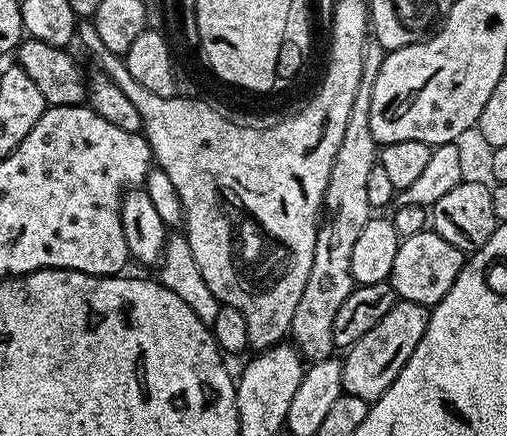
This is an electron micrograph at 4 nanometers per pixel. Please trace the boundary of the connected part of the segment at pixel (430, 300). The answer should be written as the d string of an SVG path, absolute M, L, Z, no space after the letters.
M425 230L401 240L398 254L394 254L394 270L390 283L399 299L435 306L442 298L446 298L450 286L454 286L465 263L465 253L461 252L458 246L450 246L446 238L442 238L434 231Z

